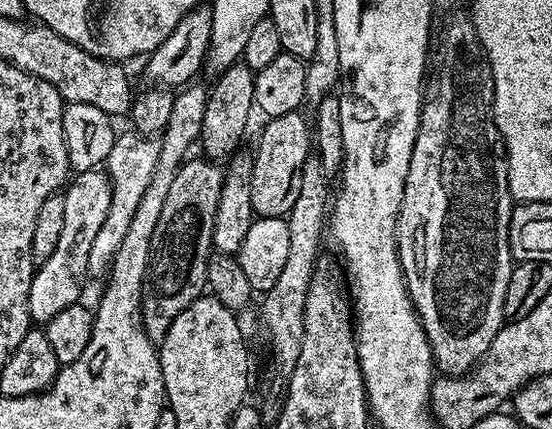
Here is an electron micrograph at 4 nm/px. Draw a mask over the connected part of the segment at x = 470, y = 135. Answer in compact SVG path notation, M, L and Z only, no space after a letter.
M470 17L454 18L443 30L439 75L435 78L435 91L430 91L419 116L419 131L411 149L407 183L397 215L399 263L403 265L407 294L427 334L438 369L447 376L474 370L489 344L493 344L493 336L505 325L505 288L509 288L513 265L509 244L513 199L507 183L507 147L493 117L493 72Z

